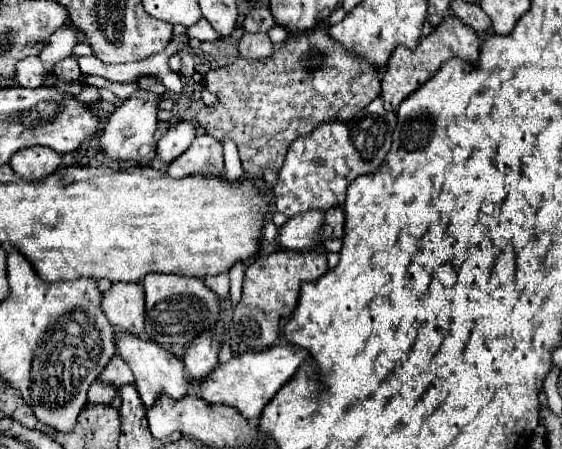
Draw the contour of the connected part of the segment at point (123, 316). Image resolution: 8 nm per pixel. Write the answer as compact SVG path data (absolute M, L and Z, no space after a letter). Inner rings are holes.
M117 282L105 294L101 308L107 320L119 332L131 332L135 336L143 334L145 326L145 298L143 298L143 284L129 284Z

